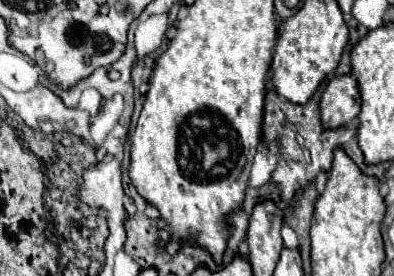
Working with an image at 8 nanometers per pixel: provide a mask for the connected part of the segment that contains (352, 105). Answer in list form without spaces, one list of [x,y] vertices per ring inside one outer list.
[[[353,75],[333,77],[321,97],[321,121],[325,127],[339,127],[353,121],[361,111],[361,91]]]

